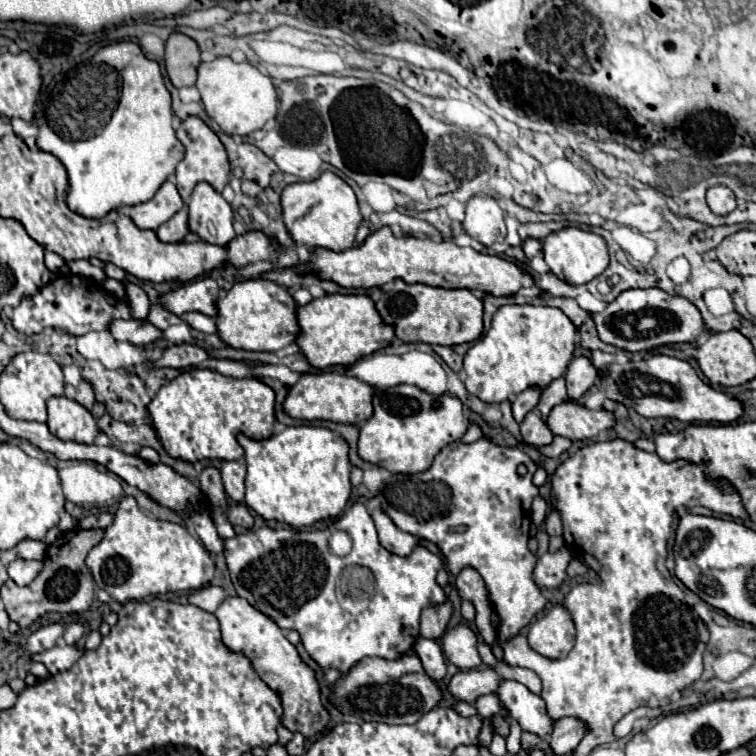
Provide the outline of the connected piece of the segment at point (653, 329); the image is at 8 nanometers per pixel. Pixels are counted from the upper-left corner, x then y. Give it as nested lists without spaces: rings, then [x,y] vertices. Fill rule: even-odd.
[[[649,288],[649,290],[627,290],[621,292],[613,302],[607,304],[607,308],[595,316],[595,324],[599,330],[599,338],[607,344],[613,344],[617,348],[629,350],[629,352],[641,352],[641,350],[651,350],[657,346],[665,346],[665,344],[681,344],[681,342],[693,342],[699,336],[705,334],[707,326],[705,320],[699,312],[699,308],[689,302],[683,296],[669,296],[667,292],[659,290],[659,288]],[[645,312],[655,312],[655,322],[657,326],[633,326],[625,322],[625,316],[629,314],[643,314]]]

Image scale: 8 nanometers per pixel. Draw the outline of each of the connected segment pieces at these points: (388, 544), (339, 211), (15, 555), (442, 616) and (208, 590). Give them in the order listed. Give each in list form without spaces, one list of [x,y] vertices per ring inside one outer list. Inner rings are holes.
[[[375,510],[373,512],[373,522],[375,522],[379,542],[383,544],[383,548],[387,548],[389,552],[393,552],[397,556],[409,556],[413,552],[413,548],[417,544],[415,536],[411,536],[407,532],[401,532],[385,512]]]
[[[323,172],[317,180],[287,186],[281,194],[281,206],[285,226],[297,244],[305,244],[307,248],[329,248],[333,252],[343,252],[355,244],[355,234],[363,218],[353,188],[337,174]]]
[[[27,538],[27,540],[21,540],[15,548],[1,552],[1,562],[7,566],[9,562],[19,560],[19,558],[25,558],[25,560],[43,560],[45,558],[45,550],[47,550],[45,542],[29,540]]]
[[[449,599],[441,604],[435,604],[435,606],[427,606],[421,612],[421,632],[419,634],[423,638],[437,640],[439,636],[443,636],[451,614],[453,614],[453,606]]]
[[[203,586],[203,588],[195,590],[193,594],[189,594],[189,602],[207,612],[215,612],[225,598],[227,598],[227,594],[221,586]]]

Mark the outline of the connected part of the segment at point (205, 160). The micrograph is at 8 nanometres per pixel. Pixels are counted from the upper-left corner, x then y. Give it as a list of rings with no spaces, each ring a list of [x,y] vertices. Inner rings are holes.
[[[189,116],[187,120],[183,120],[183,124],[177,130],[177,138],[185,144],[185,158],[177,164],[177,190],[183,198],[187,198],[197,182],[209,182],[217,192],[221,192],[227,182],[229,182],[229,158],[225,152],[225,146],[221,144],[221,140],[217,138],[217,134],[197,116]]]

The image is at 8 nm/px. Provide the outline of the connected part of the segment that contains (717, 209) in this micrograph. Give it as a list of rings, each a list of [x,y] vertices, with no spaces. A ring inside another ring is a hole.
[[[711,186],[707,190],[707,204],[715,214],[729,214],[731,210],[735,210],[737,202],[735,202],[735,194],[731,188],[727,186]]]

